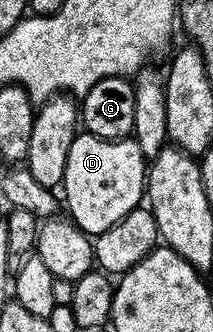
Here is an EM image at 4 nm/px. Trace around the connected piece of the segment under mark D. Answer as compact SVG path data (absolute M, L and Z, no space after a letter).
M87 132L77 133L74 144L70 144L70 156L66 156L66 176L62 183L62 202L68 205L67 217L75 222L78 229L89 236L106 232L122 216L137 209L146 194L146 159L142 148L131 137L121 138L119 142L111 142Z

